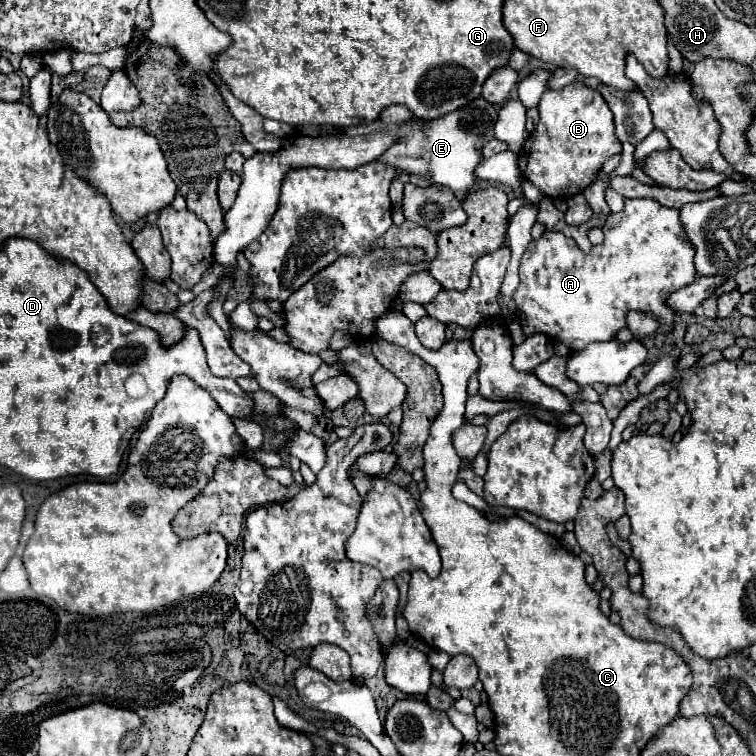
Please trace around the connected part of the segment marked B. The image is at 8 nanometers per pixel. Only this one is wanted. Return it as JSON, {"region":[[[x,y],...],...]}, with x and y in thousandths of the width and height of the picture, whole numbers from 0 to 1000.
{"region":[[[758,107],[739,120],[721,120],[713,134],[716,157],[687,200],[687,224],[724,263],[750,266],[787,239],[795,218],[821,200],[811,152],[790,118]]]}

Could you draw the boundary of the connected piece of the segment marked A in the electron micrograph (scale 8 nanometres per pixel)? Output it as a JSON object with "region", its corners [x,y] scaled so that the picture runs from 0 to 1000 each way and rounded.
{"region":[[[827,263],[827,276],[824,276],[821,282],[808,282],[808,284],[806,284],[806,290],[800,292],[798,308],[800,308],[800,319],[798,319],[795,324],[787,324],[779,337],[774,337],[774,335],[763,327],[763,321],[761,321],[758,316],[747,313],[742,306],[721,306],[713,316],[705,316],[705,319],[700,321],[697,332],[694,332],[692,340],[689,340],[689,353],[687,353],[689,374],[687,374],[684,388],[681,388],[681,393],[679,393],[681,401],[684,401],[684,406],[694,414],[694,427],[692,427],[694,443],[702,443],[702,440],[713,438],[713,440],[726,443],[731,451],[747,454],[755,464],[758,464],[758,459],[761,459],[761,464],[769,464],[771,459],[776,459],[776,456],[784,454],[784,451],[806,451],[806,448],[811,448],[813,438],[819,438],[821,433],[827,433],[827,417],[829,417],[832,411],[837,411],[837,409],[840,409],[840,411],[848,411],[848,414],[861,414],[874,430],[888,430],[888,427],[890,427],[893,411],[888,411],[888,406],[882,403],[882,388],[890,388],[890,385],[896,385],[896,382],[909,380],[909,377],[917,374],[919,366],[922,366],[919,345],[917,345],[917,343],[919,343],[919,327],[914,324],[914,319],[909,316],[909,308],[903,306],[903,298],[901,298],[901,290],[898,290],[898,279],[896,279],[896,276],[885,276],[885,274],[880,274],[880,271],[874,271],[874,269],[864,266],[864,263]]]}

